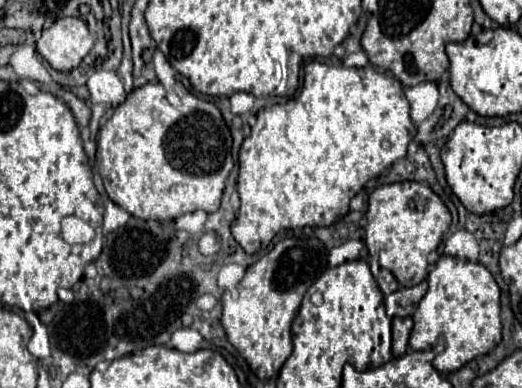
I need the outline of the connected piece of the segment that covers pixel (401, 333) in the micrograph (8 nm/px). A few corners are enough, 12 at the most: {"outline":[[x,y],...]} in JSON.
{"outline":[[412,318],[392,320],[392,354],[406,352]]}

